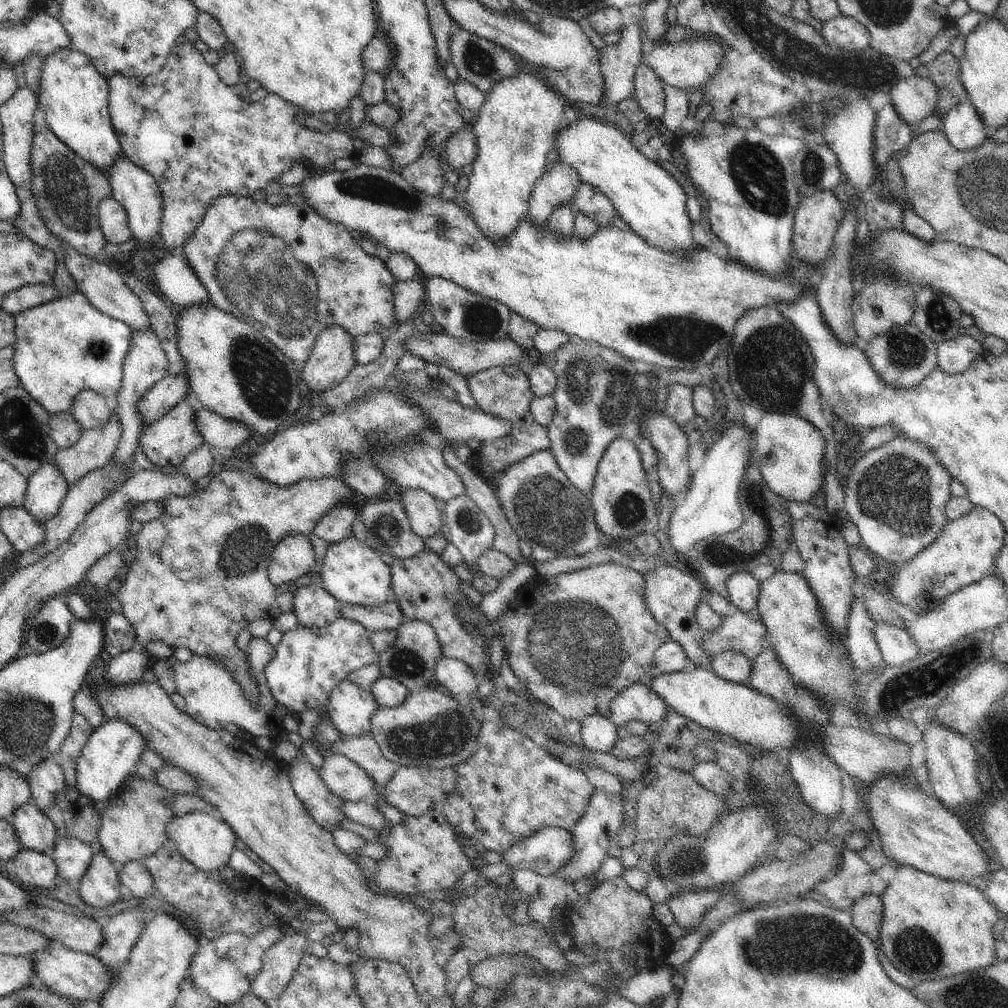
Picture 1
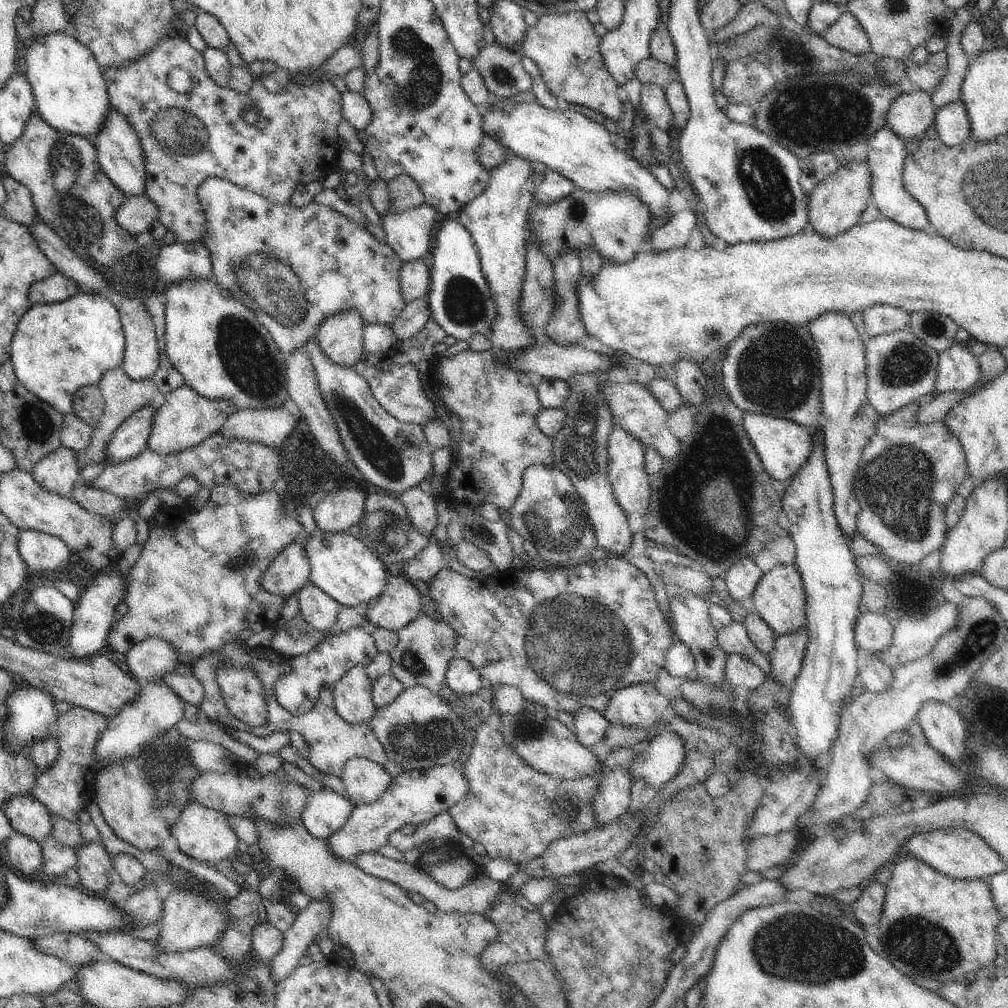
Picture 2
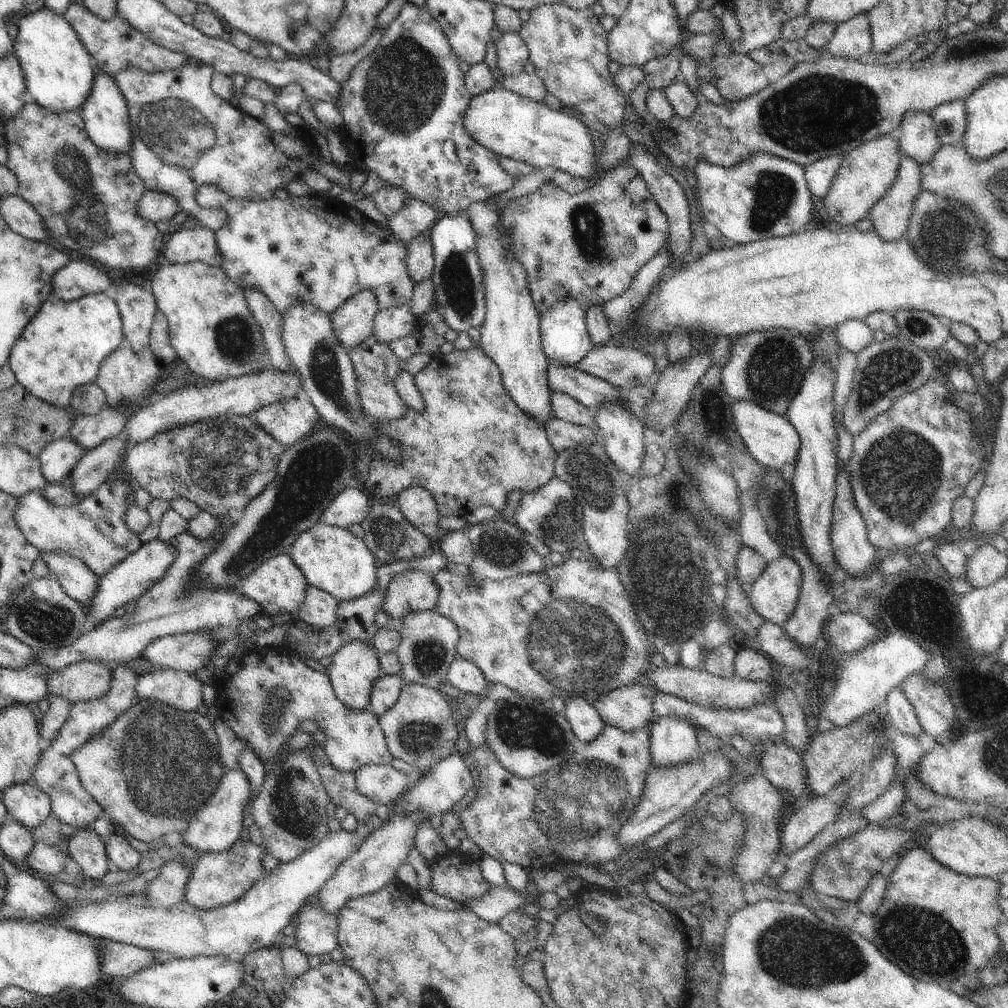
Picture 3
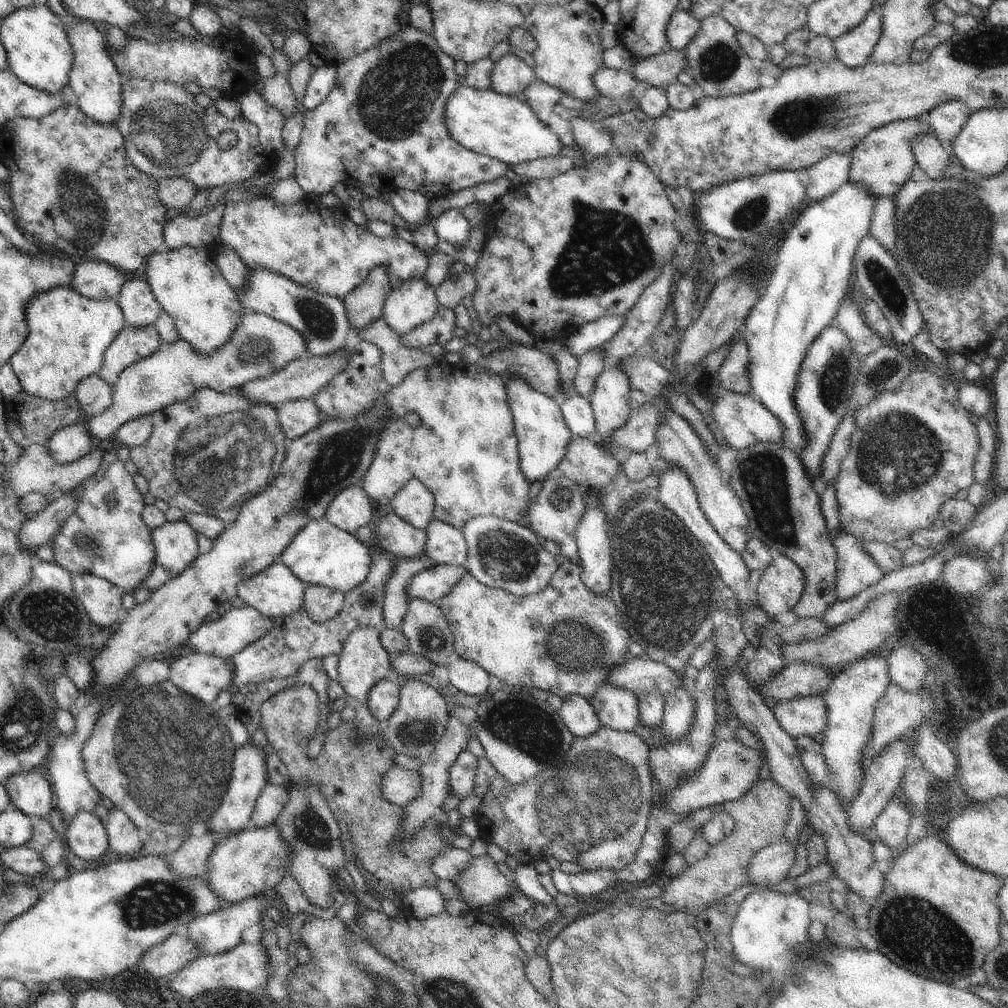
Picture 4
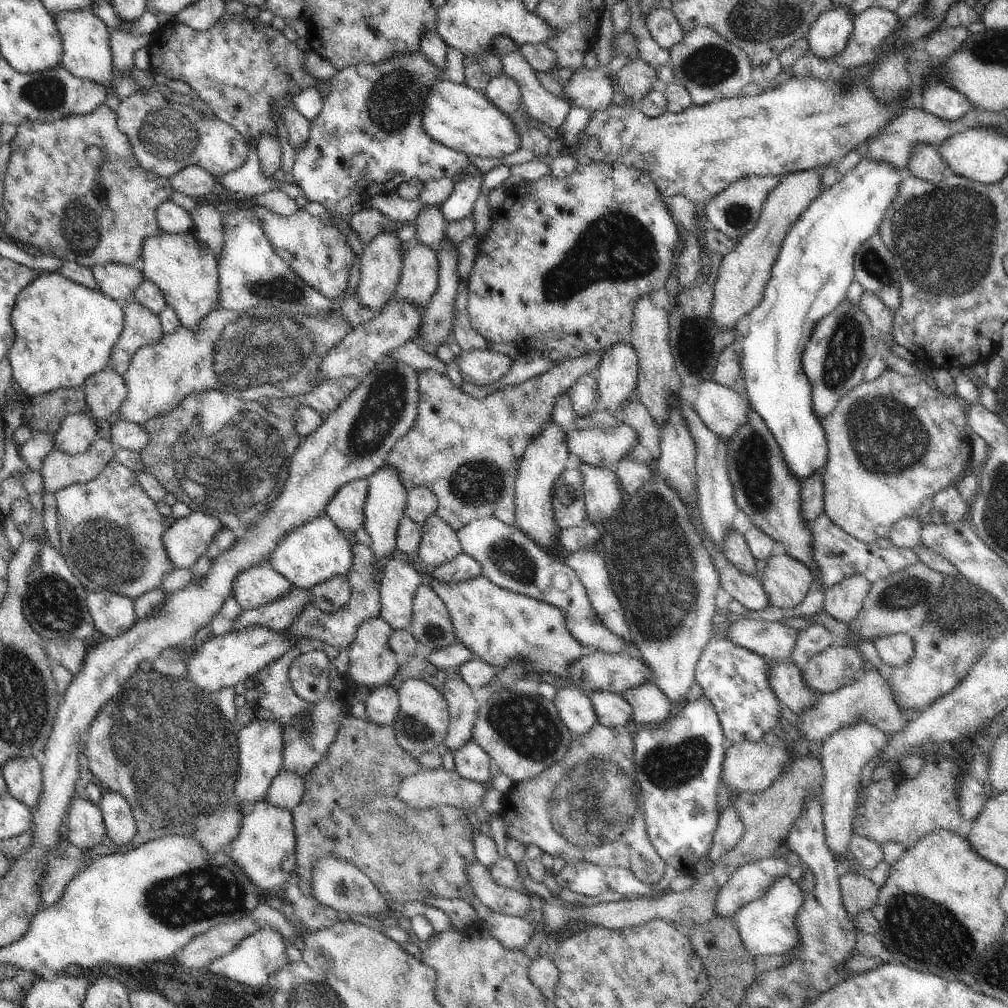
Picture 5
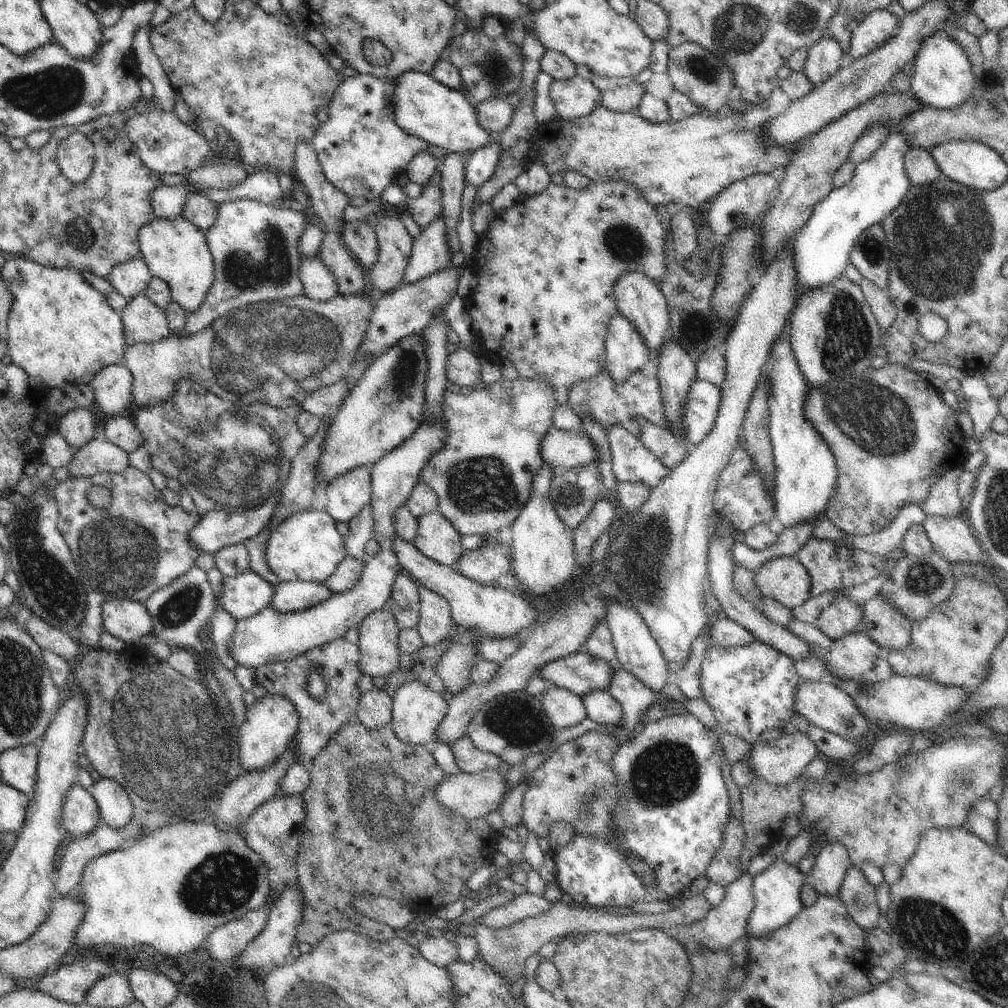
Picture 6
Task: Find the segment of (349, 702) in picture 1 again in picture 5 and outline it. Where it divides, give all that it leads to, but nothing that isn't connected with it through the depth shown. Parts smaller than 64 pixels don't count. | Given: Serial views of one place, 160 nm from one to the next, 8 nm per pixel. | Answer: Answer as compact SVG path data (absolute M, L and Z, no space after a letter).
M380 616L368 619L356 631L355 640L348 648L350 664L348 674L360 687L367 686L373 690L379 686L386 685L398 672L399 665L396 661L396 654L394 654L389 645L390 637L394 631Z

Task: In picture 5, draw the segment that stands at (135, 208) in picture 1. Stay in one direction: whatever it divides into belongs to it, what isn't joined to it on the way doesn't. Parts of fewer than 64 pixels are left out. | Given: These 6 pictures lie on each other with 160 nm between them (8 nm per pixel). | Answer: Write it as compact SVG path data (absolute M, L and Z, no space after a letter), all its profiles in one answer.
M90 7L67 10L53 14L54 22L62 35L61 63L74 76L103 84L111 85L114 64L110 52L110 29Z

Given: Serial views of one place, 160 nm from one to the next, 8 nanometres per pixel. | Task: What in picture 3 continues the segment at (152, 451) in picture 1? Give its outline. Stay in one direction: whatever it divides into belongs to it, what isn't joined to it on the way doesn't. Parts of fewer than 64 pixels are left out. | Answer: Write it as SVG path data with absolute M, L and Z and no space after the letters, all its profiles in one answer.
M264 367L247 375L226 378L226 380L212 384L196 384L196 386L186 387L181 391L175 391L155 399L131 416L126 423L124 433L127 436L127 444L131 448L152 438L158 432L172 427L192 424L194 421L198 422L208 417L214 420L219 416L252 415L273 402L301 395L303 395L303 378L298 369L283 371L275 367L274 369Z

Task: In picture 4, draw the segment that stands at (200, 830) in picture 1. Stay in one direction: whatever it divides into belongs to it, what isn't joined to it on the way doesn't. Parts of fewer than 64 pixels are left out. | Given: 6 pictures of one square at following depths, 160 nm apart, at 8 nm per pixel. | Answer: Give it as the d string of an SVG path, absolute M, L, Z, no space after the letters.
M252 740L237 747L233 758L233 773L231 774L227 793L224 795L218 810L214 812L207 824L208 832L212 834L213 838L215 838L215 834L220 834L220 832L226 832L228 836L230 833L240 832L247 827L257 803L257 798L260 796L262 789L268 784L269 776L266 759L265 750L259 744L253 743Z

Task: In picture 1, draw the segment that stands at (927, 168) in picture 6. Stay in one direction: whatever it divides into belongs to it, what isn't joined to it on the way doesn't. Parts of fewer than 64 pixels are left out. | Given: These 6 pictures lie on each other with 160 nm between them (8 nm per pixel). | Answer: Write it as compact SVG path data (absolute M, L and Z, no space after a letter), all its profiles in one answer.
M917 73L900 80L890 93L900 118L912 127L928 119L940 102L940 90Z

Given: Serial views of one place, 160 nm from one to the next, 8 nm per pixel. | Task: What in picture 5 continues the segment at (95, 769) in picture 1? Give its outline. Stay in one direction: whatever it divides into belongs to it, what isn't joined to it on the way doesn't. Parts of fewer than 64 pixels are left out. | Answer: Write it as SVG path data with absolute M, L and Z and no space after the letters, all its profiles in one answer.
M257 624L232 631L223 637L213 636L210 641L195 650L192 656L186 657L187 669L189 670L189 676L186 678L194 681L202 690L208 691L209 694L212 694L214 697L222 687L235 687L238 683L250 684L259 670L265 669L268 665L276 662L279 658L282 658L286 652L294 650L294 648L298 646L298 642L300 642L300 637L293 635L288 629L278 632L269 629L269 626Z

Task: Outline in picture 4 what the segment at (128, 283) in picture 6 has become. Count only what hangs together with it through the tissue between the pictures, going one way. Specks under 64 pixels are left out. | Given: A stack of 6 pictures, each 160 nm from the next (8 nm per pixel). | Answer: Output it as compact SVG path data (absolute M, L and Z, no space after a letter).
M104 261L79 262L69 284L82 296L93 299L116 299L126 281L128 273Z

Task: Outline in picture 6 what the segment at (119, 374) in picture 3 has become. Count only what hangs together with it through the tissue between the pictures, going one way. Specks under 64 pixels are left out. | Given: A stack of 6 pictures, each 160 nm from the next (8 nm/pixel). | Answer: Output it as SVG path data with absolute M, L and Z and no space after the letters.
M144 293L131 299L121 317L126 345L157 343L171 334L165 311L158 308Z

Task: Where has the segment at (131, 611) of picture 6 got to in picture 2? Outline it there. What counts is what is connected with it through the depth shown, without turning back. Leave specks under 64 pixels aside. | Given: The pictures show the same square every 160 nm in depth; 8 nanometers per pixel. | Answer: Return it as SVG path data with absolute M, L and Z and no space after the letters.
M19 530L18 550L21 552L22 560L34 572L60 572L74 566L75 556L66 543L46 533Z

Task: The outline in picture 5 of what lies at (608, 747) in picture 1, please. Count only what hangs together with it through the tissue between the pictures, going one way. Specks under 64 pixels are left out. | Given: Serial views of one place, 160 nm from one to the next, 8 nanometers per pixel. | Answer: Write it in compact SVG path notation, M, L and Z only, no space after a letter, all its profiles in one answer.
M578 687L558 689L552 702L574 738L588 732L597 722L597 714L589 695L585 695Z

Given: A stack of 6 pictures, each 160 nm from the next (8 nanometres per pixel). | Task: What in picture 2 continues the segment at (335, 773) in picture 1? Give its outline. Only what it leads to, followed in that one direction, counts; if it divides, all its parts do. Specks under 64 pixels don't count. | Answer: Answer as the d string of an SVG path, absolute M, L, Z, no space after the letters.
M356 757L344 765L340 778L354 805L361 805L378 800L390 786L393 776L381 764Z

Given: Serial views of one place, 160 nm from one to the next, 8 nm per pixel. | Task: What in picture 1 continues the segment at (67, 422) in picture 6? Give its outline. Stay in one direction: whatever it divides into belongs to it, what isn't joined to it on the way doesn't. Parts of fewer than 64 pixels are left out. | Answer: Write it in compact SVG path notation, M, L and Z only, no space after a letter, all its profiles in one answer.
M54 459L38 468L28 480L23 508L46 526L58 514L70 487Z

